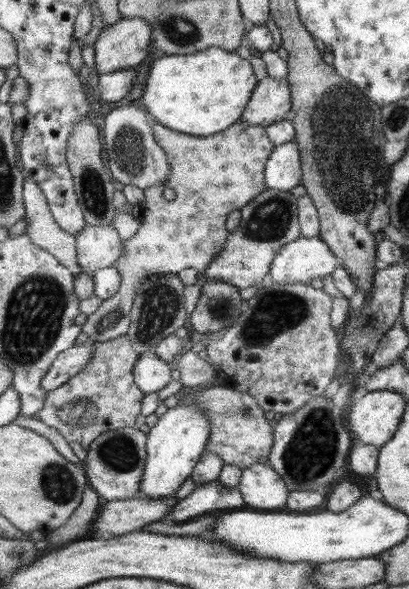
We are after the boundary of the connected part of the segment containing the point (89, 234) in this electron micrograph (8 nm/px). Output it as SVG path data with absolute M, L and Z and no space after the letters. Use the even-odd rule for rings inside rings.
M86 225L75 235L78 265L83 273L115 267L123 252L123 240L114 226Z

